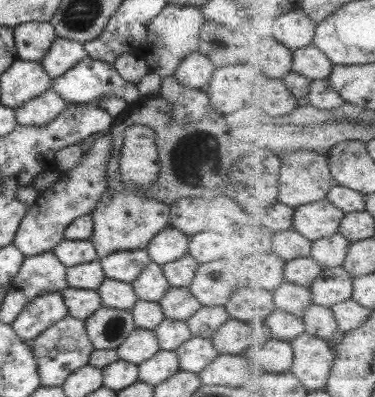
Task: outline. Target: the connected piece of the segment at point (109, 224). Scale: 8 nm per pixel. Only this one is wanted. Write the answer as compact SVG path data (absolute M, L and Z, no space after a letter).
M132 125L124 131L118 158L123 188L107 187L90 214L93 229L89 241L93 244L98 259L112 252L144 249L149 240L169 224L169 205L143 196L143 192L157 177L159 169L154 137L154 131L147 126Z

